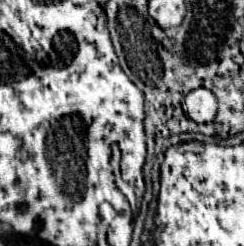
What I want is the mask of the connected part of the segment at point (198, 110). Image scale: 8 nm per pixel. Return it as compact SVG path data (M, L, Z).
M193 89L191 93L187 93L187 97L183 99L183 111L195 121L195 123L211 123L215 119L217 113L217 99L215 95L205 89Z

